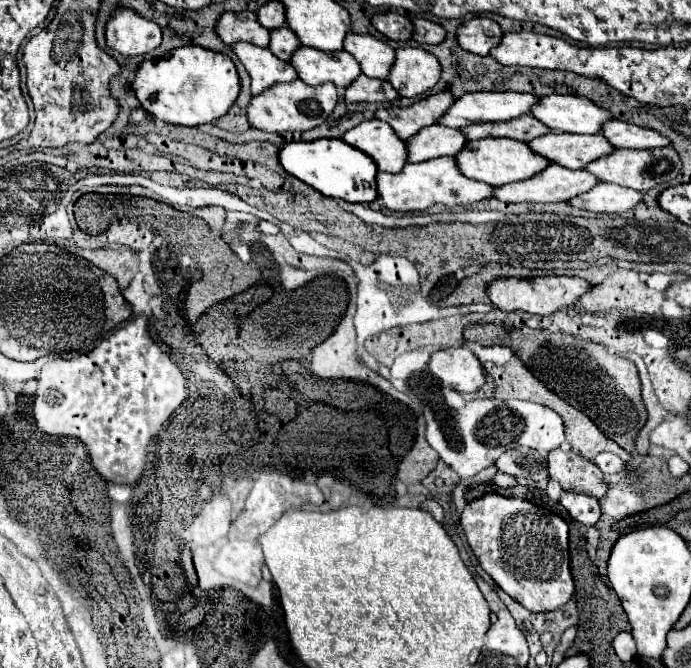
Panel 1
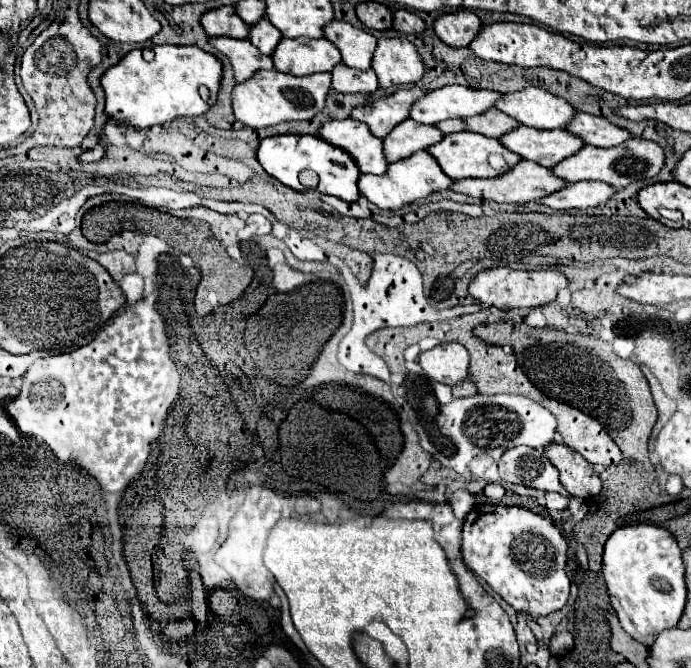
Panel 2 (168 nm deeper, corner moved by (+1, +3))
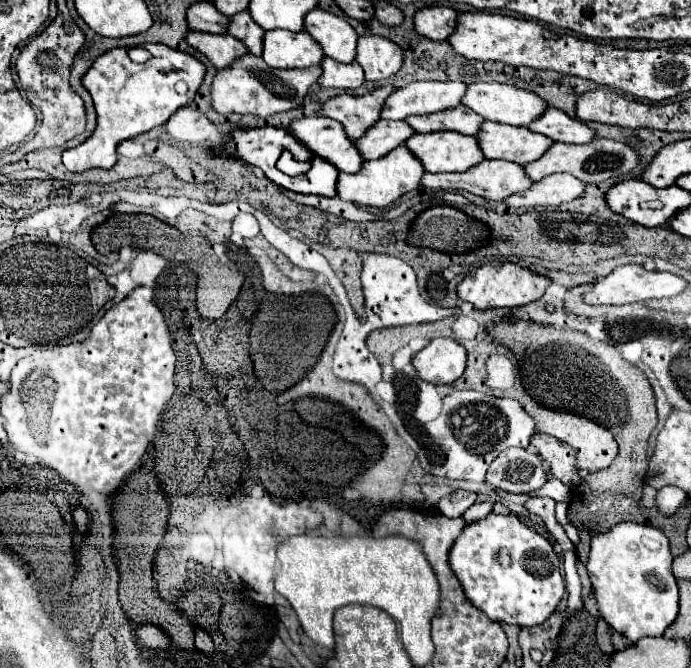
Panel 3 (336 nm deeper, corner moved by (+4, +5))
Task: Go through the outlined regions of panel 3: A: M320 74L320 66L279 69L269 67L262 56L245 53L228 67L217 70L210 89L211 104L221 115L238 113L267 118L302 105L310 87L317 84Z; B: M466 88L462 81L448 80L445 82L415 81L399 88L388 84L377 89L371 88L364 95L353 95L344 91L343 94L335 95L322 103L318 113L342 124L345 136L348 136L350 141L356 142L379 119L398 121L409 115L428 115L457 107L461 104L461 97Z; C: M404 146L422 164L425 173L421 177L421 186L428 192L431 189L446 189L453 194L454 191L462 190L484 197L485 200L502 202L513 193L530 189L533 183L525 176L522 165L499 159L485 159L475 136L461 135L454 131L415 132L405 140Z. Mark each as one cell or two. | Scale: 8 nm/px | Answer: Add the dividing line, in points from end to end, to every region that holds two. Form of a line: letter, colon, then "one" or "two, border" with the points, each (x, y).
A: one
B: two, border (397, 88), (385, 99), (379, 111), (379, 118)
C: two, border (485, 160), (461, 171), (425, 172)

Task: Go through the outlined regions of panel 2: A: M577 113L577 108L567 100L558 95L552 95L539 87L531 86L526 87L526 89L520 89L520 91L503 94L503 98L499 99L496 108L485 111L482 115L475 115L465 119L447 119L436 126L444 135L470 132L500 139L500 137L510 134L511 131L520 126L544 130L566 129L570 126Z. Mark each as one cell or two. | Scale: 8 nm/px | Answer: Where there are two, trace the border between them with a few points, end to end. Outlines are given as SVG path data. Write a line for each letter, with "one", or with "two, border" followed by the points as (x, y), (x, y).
A: two, border (496, 108), (515, 118), (520, 125)

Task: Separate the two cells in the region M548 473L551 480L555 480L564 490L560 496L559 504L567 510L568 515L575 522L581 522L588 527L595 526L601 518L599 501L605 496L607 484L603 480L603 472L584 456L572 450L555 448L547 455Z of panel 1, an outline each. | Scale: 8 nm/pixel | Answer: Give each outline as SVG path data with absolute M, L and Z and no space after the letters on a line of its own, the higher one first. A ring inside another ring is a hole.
M555 448L547 455L547 464L549 478L558 482L565 492L593 496L599 501L605 496L607 484L603 472L584 456Z
M563 491L559 504L567 510L568 515L575 522L581 522L588 527L595 526L601 518L599 500L593 496L575 494L575 492Z

